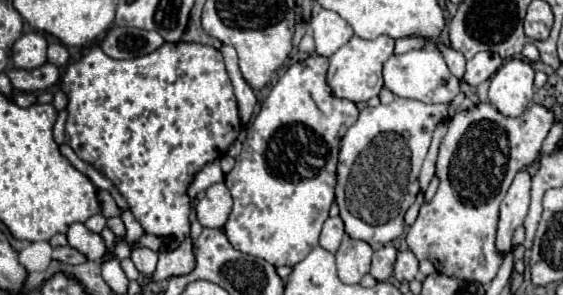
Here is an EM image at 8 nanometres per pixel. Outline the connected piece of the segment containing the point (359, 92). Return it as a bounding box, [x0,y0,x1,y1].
[326,36,394,104]

